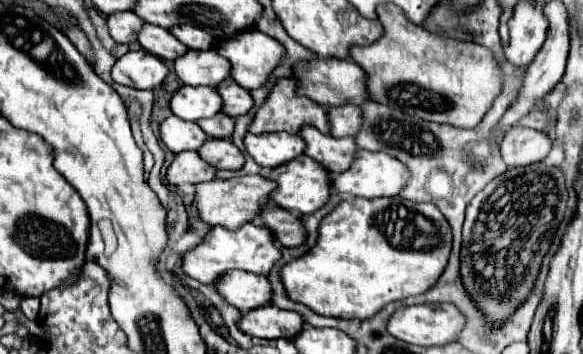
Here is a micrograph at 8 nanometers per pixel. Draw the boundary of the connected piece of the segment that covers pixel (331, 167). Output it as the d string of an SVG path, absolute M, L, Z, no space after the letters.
M303 127L299 135L307 143L305 153L309 157L313 157L315 161L323 163L323 167L327 167L327 171L343 173L353 165L355 153L357 153L357 143L353 137L335 139L331 135L319 133L315 127Z

